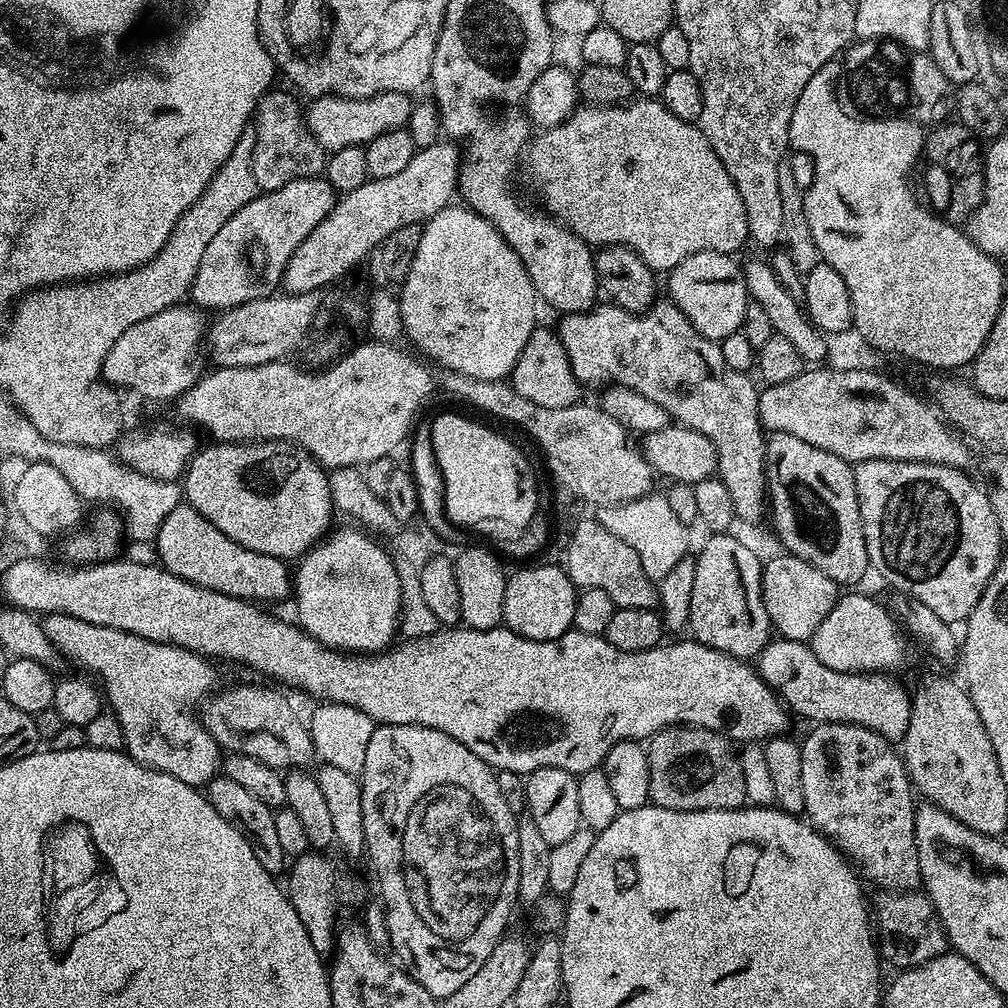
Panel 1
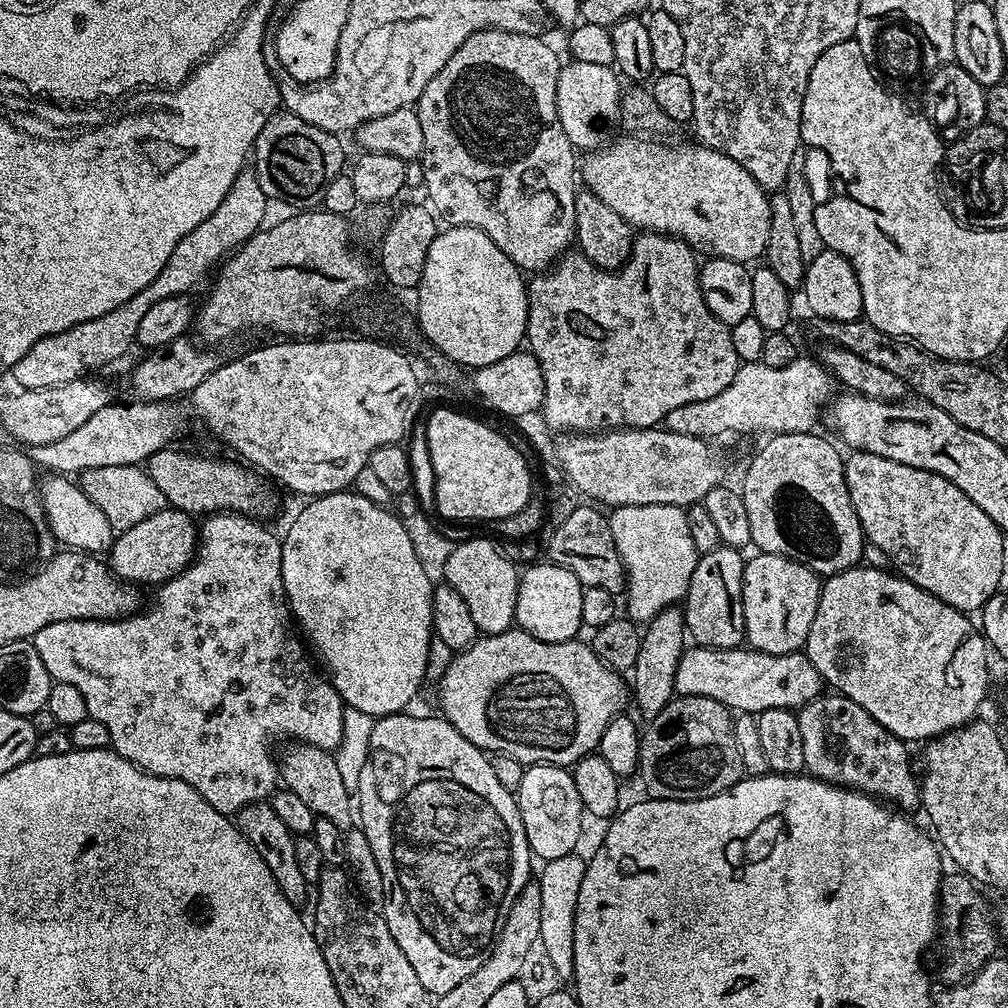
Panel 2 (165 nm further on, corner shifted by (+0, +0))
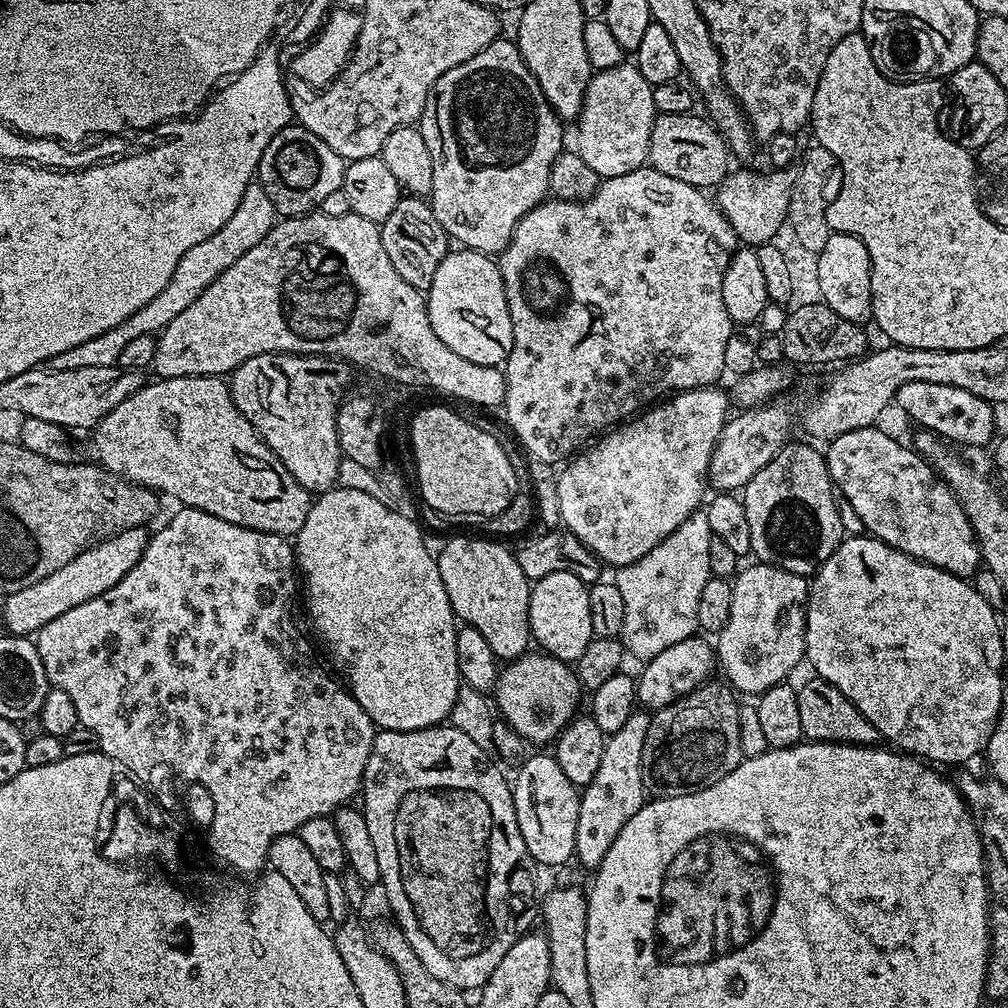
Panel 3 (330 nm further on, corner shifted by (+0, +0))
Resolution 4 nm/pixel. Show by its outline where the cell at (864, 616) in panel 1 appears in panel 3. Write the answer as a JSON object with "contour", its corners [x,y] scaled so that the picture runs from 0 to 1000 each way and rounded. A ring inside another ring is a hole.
{"contour":[[[842,531],[833,537],[827,550],[823,550],[823,554],[819,554],[817,561],[805,572],[802,601],[798,608],[798,650],[801,658],[806,658],[806,663],[810,666],[807,668],[830,683],[836,690],[843,692],[843,696],[847,696],[847,700],[851,700],[851,704],[855,704],[855,708],[867,716],[874,731],[882,739],[929,760],[956,758],[979,743],[992,711],[994,685],[998,681],[998,675],[992,668],[996,663],[996,635],[992,632],[992,619],[988,616],[988,611],[989,604],[984,603],[957,572],[947,571],[931,562],[908,556],[903,550],[870,536],[868,532]]]}

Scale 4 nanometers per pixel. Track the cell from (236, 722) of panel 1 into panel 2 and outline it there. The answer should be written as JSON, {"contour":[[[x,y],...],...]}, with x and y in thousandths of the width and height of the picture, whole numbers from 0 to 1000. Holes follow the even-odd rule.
{"contour":[[[290,736],[287,739],[282,751],[279,749],[276,754],[276,766],[280,771],[281,781],[296,788],[296,792],[300,792],[300,796],[304,796],[304,800],[308,800],[314,811],[321,810],[331,815],[331,819],[344,822],[351,813],[351,794],[339,776],[330,747],[311,738]]]}

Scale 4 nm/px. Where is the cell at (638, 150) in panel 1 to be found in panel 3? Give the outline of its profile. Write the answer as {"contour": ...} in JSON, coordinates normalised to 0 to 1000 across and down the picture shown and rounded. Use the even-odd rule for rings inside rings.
{"contour":[[[770,169],[767,175],[741,175],[734,171],[718,176],[709,188],[708,201],[722,218],[722,226],[735,234],[742,244],[753,244],[763,241],[770,233],[772,226],[781,219],[784,204],[784,188],[788,185],[789,170]]]}

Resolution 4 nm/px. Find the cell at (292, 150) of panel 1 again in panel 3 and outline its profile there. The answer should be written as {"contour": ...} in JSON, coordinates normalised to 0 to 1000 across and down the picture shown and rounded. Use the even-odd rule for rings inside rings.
{"contour":[[[291,121],[286,126],[276,129],[268,137],[268,145],[258,158],[256,181],[268,192],[275,211],[279,215],[301,214],[316,207],[319,196],[331,192],[331,188],[341,186],[341,168],[343,161],[315,133],[299,127]]]}

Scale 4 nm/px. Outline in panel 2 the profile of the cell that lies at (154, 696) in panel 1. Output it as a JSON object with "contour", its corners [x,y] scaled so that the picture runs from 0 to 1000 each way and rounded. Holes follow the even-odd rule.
{"contour":[[[216,508],[207,511],[203,516],[206,517],[203,520],[199,519],[196,524],[196,543],[190,559],[172,575],[167,575],[154,584],[155,596],[147,604],[144,602],[130,611],[117,615],[50,617],[50,621],[42,621],[42,625],[38,625],[38,629],[32,632],[31,636],[38,645],[38,653],[42,653],[42,661],[46,661],[53,676],[77,681],[81,692],[85,692],[87,708],[97,716],[101,716],[105,724],[109,724],[110,745],[116,746],[136,762],[141,762],[154,770],[184,774],[186,778],[192,780],[192,784],[196,784],[196,788],[200,788],[200,792],[204,792],[204,796],[208,796],[208,800],[212,800],[212,804],[216,804],[221,810],[229,811],[239,806],[246,798],[265,795],[270,787],[275,785],[276,754],[273,749],[270,751],[269,746],[274,730],[290,730],[286,732],[300,738],[332,744],[339,736],[340,708],[343,699],[331,685],[328,675],[318,670],[313,658],[310,660],[306,656],[307,648],[292,622],[290,604],[286,601],[280,577],[279,533],[273,532],[268,525],[261,524],[258,521],[261,519],[257,515],[239,512],[233,508]]]}

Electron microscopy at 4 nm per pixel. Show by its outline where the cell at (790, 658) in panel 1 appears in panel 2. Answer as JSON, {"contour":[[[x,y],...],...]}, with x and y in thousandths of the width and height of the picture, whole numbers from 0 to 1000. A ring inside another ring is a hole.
{"contour":[[[684,642],[673,657],[673,669],[669,669],[671,690],[695,690],[716,696],[727,707],[753,708],[769,702],[793,704],[815,687],[812,665],[797,647],[784,649],[760,649],[750,643],[696,643]]]}

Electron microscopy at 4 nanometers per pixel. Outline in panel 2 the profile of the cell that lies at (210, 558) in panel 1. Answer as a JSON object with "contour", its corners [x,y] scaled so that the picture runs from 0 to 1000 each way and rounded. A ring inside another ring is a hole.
{"contour":[[[170,502],[120,527],[109,545],[109,563],[121,575],[136,581],[158,581],[183,566],[190,559],[196,543],[196,520],[188,509]]]}

